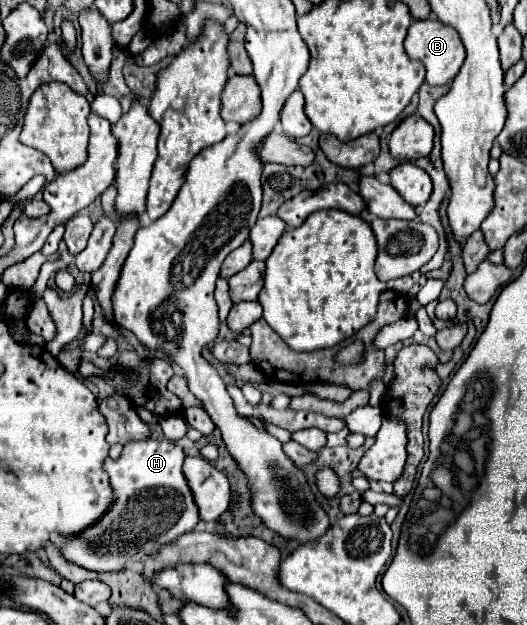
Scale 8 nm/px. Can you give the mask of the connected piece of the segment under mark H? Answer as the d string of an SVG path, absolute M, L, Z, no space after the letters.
M145 440L145 442L133 442L123 448L123 454L119 460L107 460L105 470L111 476L111 486L117 496L113 510L109 510L109 516L101 518L101 524L95 524L89 532L83 532L81 536L69 538L67 546L61 548L65 560L79 564L87 570L99 570L99 572L113 572L121 568L131 568L141 566L141 562L157 550L159 546L165 546L179 536L191 532L199 524L199 508L193 500L193 494L189 490L187 478L183 474L183 448L177 446L171 440Z

